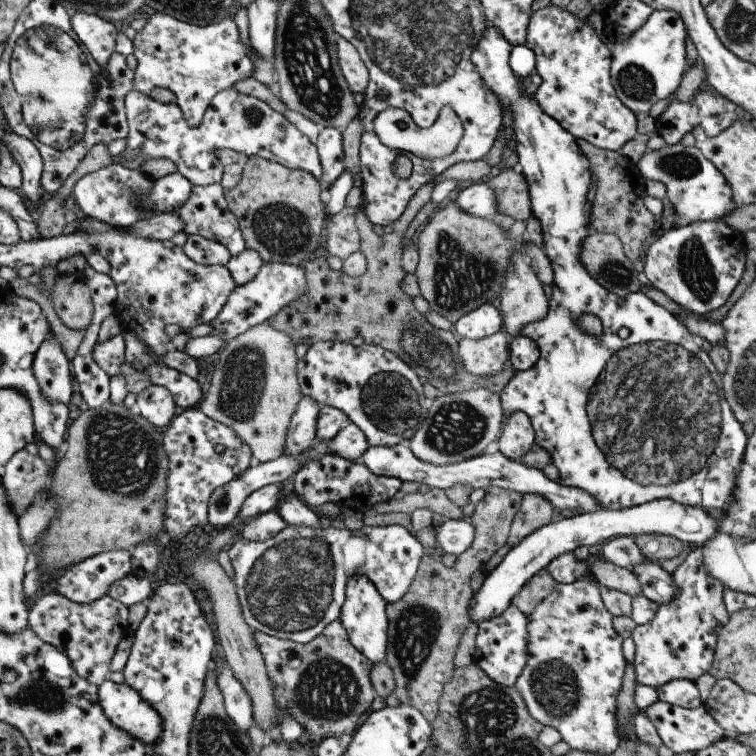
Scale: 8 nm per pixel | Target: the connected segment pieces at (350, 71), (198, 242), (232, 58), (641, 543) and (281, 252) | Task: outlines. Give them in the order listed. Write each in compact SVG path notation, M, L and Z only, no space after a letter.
M339 37L337 56L342 75L350 88L350 92L364 94L369 84L369 72L356 48L348 40Z
M198 234L189 236L183 252L200 265L226 265L232 258L230 252L221 243Z
M155 12L133 40L133 56L137 61L134 71L134 88L150 95L154 88L170 90L177 99L177 106L191 126L198 126L212 98L238 80L251 78L254 64L250 62L250 50L240 42L238 28L233 18L224 18L212 25L194 25Z
M660 534L639 535L635 542L642 556L654 563L678 558L685 547L678 538Z
M250 157L243 166L238 186L224 190L230 212L236 216L245 249L260 254L263 263L280 262L302 266L310 255L322 249L325 221L328 214L320 200L319 181L304 170L295 170Z

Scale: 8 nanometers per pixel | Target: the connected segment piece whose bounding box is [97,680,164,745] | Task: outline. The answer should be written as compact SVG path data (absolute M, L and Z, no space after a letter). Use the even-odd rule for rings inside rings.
M105 681L97 688L98 703L106 718L140 742L155 743L162 734L162 718L134 688L127 683Z

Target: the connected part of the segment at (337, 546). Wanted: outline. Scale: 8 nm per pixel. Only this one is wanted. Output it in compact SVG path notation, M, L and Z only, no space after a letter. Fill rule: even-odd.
M290 525L282 532L264 542L248 541L236 537L227 546L228 556L234 570L233 582L242 616L254 631L268 636L286 639L297 644L307 644L319 636L324 628L340 619L344 604L346 582L354 574L366 574L378 593L388 603L397 602L410 588L418 572L421 559L425 556L423 547L404 526L376 527L362 526L352 531L336 530L330 526L310 528L306 525Z

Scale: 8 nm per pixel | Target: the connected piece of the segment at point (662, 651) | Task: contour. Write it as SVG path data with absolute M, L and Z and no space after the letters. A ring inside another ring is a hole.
M702 546L694 547L672 574L678 596L672 602L658 604L656 616L634 628L631 638L635 643L637 684L657 690L672 680L695 682L712 667L719 631L728 623L730 614L724 605L724 584L712 578L702 562Z

